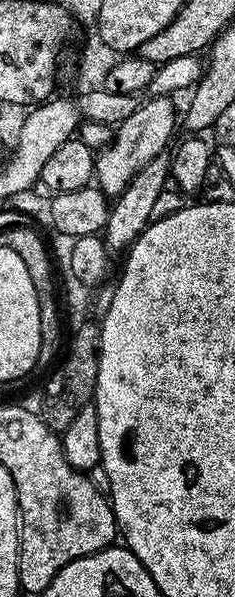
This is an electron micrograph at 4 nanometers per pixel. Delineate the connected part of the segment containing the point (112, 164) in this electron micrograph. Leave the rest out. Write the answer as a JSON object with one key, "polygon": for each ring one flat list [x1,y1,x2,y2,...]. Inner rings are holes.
{"polygon":[[148,98,141,101,134,116,126,116,124,123,115,127,111,142,94,158,94,182,105,194,109,196,120,194,141,166,145,166,147,162,169,149,173,141,172,129,175,128,176,122,178,126,178,114,176,118,176,110,172,104,174,104,172,98]]}

